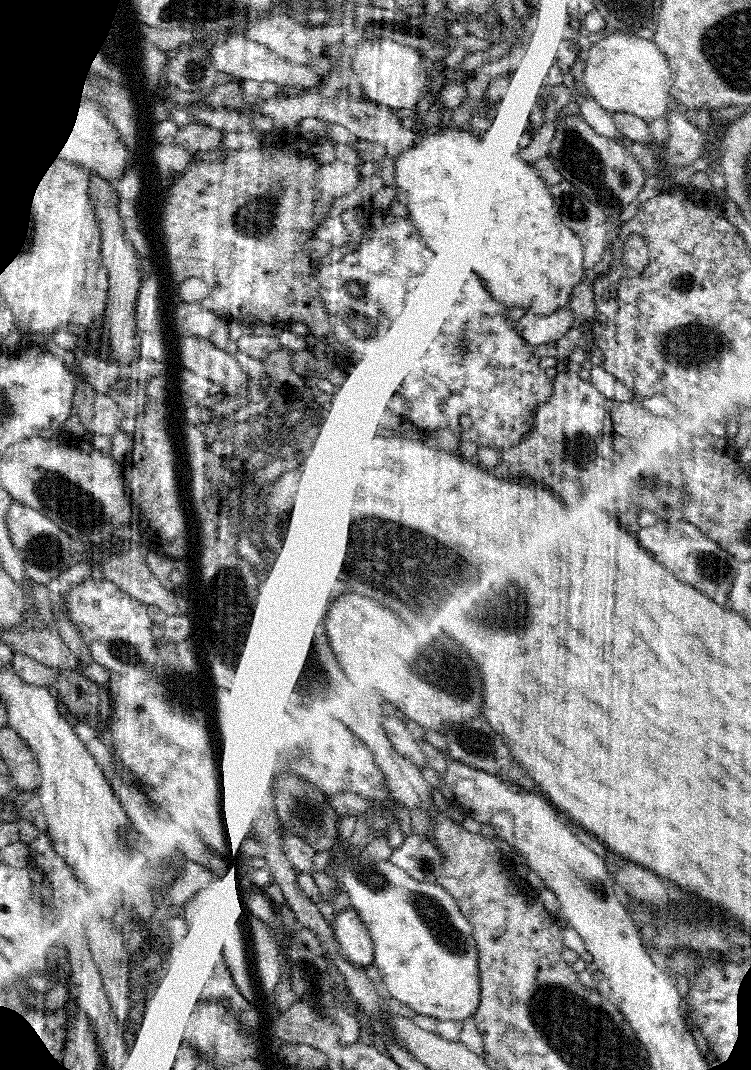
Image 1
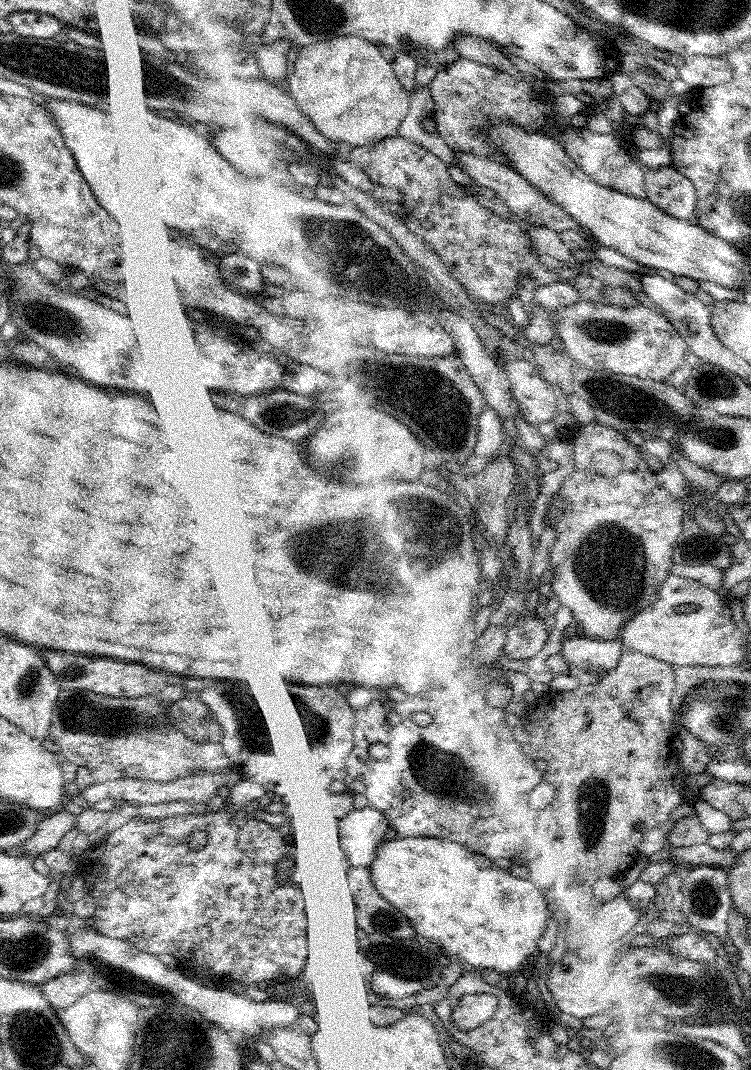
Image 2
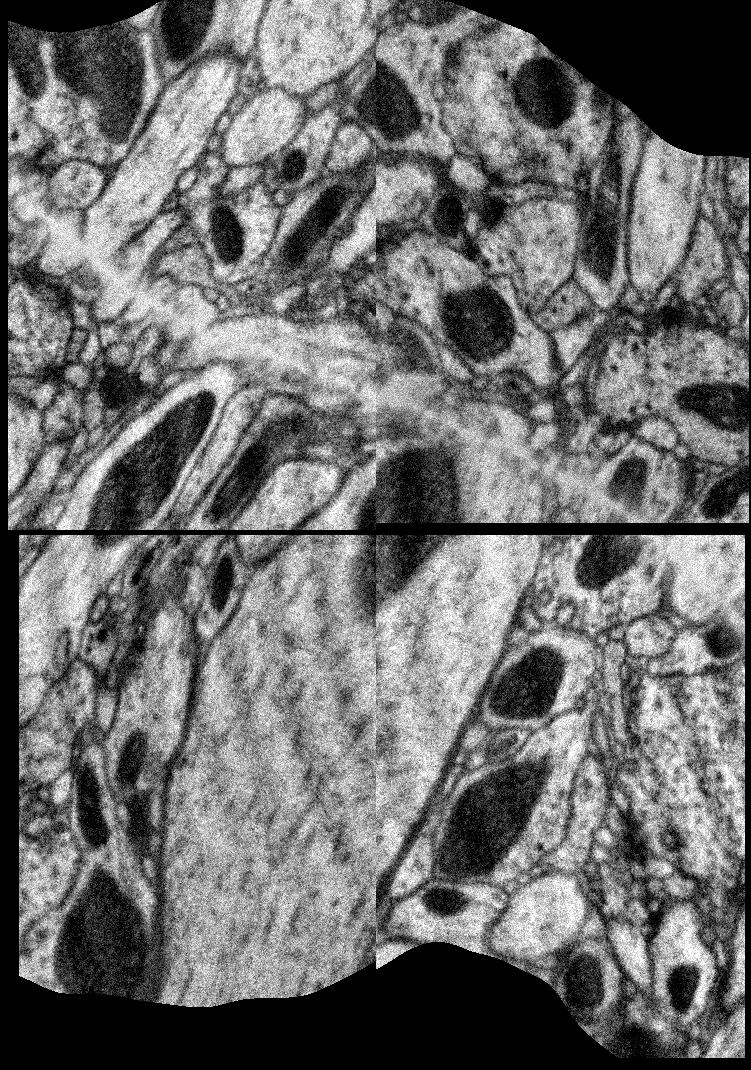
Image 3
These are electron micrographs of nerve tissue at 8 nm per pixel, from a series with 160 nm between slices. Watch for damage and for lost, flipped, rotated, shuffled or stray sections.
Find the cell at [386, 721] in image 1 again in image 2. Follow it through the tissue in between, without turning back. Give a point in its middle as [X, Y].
[300, 379]

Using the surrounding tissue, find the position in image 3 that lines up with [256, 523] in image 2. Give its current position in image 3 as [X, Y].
[306, 677]

